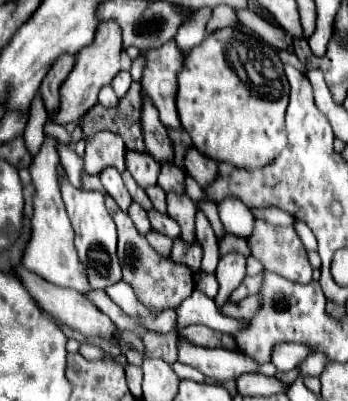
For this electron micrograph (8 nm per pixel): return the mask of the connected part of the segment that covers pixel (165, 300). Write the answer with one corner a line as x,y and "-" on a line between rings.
107,197
107,209
113,215
113,221
117,223
117,235
119,235
117,253
123,267
123,279
133,287
135,297
141,303
145,303
149,311
165,311
167,307
175,307
185,297
189,297
195,287
193,271
189,271
189,267
183,267
183,263
173,263
171,259
159,257
159,253
153,251
153,247
147,243
145,235
139,235
139,231
135,231
135,225
131,223
127,211
121,211
111,197

